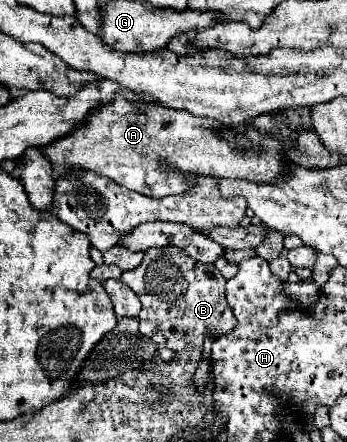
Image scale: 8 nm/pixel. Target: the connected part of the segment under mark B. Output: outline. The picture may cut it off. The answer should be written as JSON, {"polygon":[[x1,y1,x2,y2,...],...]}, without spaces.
{"polygon":[[165,246,147,250,135,270,123,272,121,282,127,284,143,304,139,312,139,332,149,336,157,346,179,352,187,344,203,346,207,334,219,338,235,328,235,314,225,300,227,280,213,264,193,260,183,248]]}

